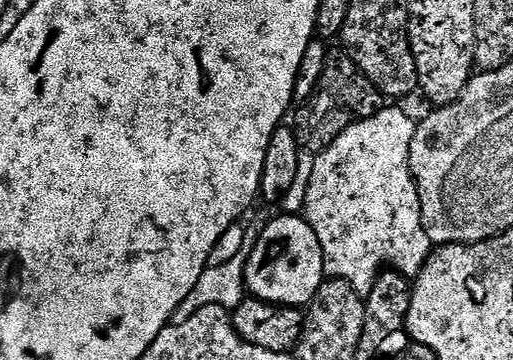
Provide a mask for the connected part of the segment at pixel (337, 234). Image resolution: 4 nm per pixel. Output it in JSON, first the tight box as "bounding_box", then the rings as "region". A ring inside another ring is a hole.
{"bounding_box":[302,105,434,299],"region":[[[386,105],[383,109],[379,110],[379,112],[374,114],[374,116],[348,126],[348,128],[342,132],[340,136],[335,138],[324,151],[316,155],[302,216],[312,231],[316,233],[317,240],[320,241],[321,255],[324,257],[325,276],[327,278],[348,281],[363,299],[367,299],[367,297],[370,296],[378,276],[385,267],[395,269],[406,279],[417,278],[417,275],[422,271],[422,267],[429,259],[430,252],[434,247],[431,239],[427,237],[427,233],[423,229],[419,189],[415,184],[414,175],[411,172],[410,153],[416,127],[417,122],[415,119],[413,120],[410,116],[402,112],[401,109],[398,108],[398,105]]]}

